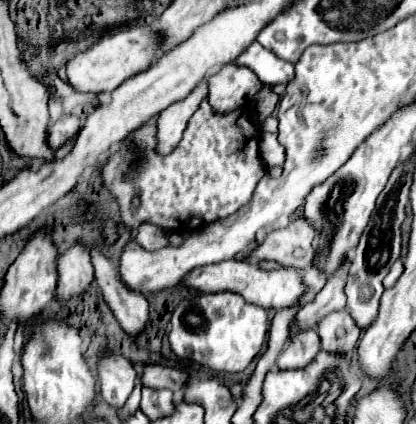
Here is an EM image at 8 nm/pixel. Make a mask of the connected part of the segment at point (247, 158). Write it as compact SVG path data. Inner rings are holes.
M204 99L196 115L192 115L182 141L166 157L156 155L156 125L144 125L138 131L134 131L134 143L130 143L120 153L112 155L110 161L104 165L102 169L104 187L118 199L120 217L126 223L126 227L132 231L136 231L142 221L158 225L166 231L194 231L208 223L232 215L252 199L254 187L266 171L264 163L260 163L258 141L260 141L260 131L246 109L236 109L232 113L218 115L210 109L208 99ZM134 151L140 151L140 155L136 157ZM134 193L140 193L140 201L142 201L138 213L132 213L130 209L130 201Z

